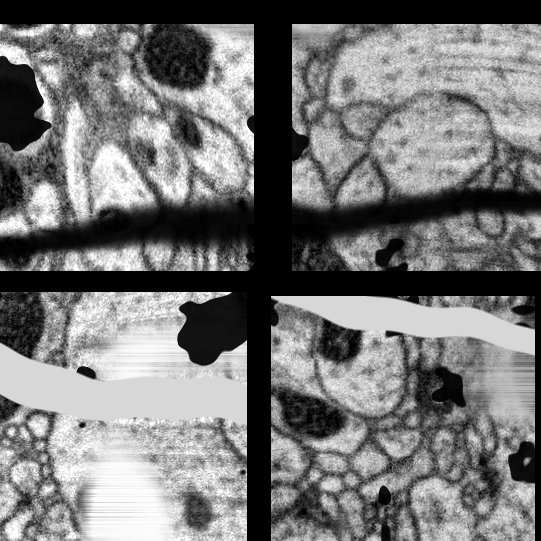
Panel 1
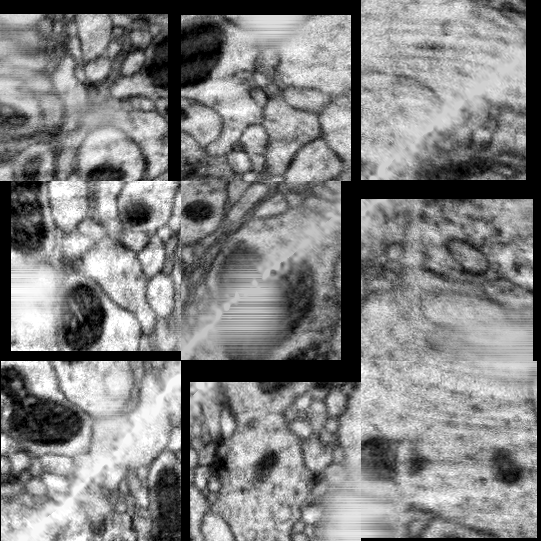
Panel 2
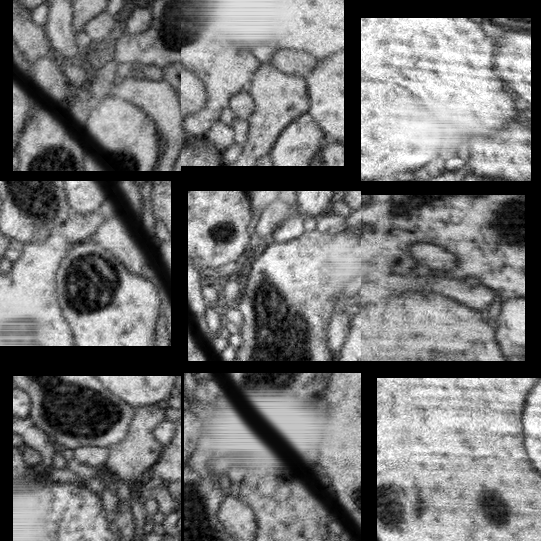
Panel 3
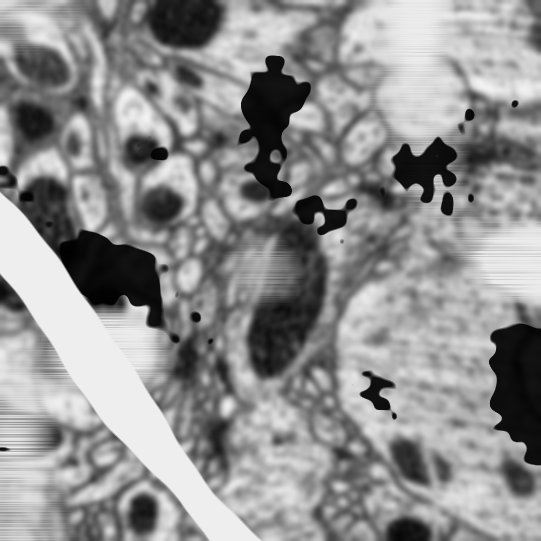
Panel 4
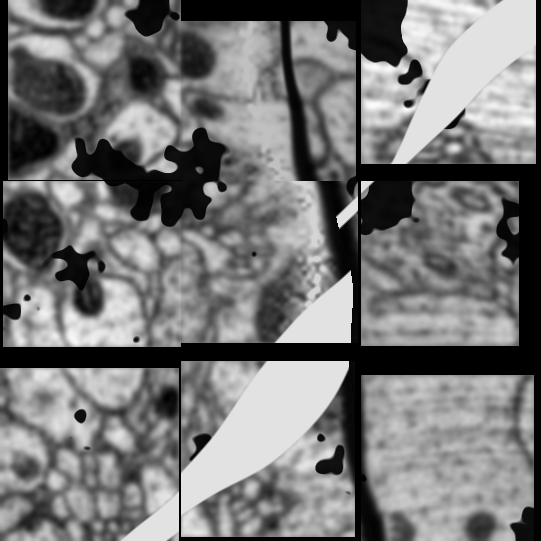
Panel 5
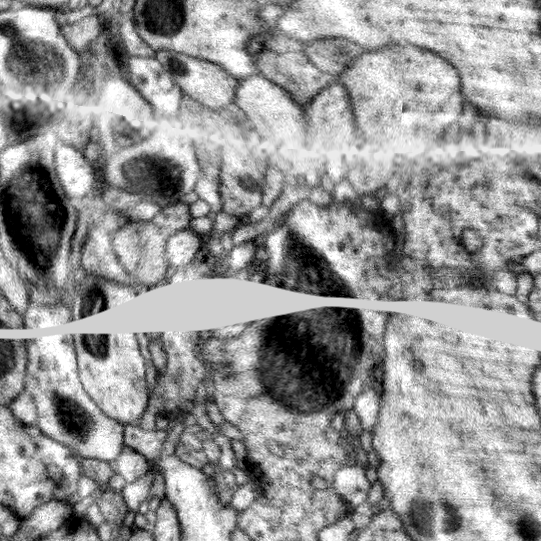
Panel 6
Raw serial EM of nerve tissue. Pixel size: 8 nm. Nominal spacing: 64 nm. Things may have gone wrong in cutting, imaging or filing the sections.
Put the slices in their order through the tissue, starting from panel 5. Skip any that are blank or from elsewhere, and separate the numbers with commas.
5, 6, 1, 4, 2, 3

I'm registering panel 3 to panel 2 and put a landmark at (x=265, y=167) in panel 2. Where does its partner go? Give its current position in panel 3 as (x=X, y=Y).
(x=252, y=143)

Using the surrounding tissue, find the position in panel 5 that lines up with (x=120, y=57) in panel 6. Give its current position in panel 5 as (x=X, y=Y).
(x=145, y=77)

